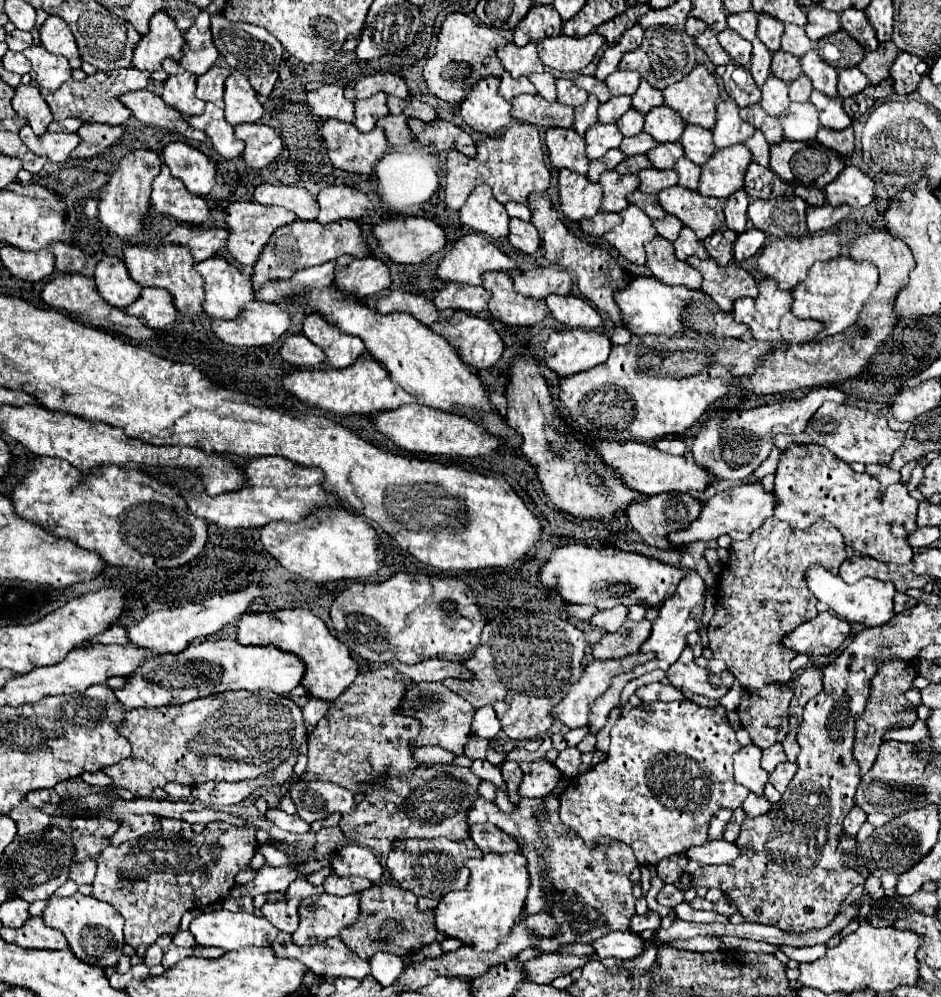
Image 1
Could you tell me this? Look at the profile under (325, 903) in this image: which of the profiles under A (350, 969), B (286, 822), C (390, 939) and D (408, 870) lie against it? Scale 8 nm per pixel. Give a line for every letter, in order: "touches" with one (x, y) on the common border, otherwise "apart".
A: touches (311, 945)
B: apart
C: touches (355, 919)
D: apart

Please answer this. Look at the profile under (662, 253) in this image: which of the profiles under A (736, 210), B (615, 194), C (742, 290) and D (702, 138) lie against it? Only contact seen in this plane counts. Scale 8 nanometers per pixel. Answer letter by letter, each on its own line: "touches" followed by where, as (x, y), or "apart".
A: apart
B: apart
C: touches (697, 270)
D: apart

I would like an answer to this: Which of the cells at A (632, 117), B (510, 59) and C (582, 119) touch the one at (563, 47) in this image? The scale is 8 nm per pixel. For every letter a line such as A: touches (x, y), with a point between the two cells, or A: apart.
A: apart
B: touches (539, 55)
C: apart

